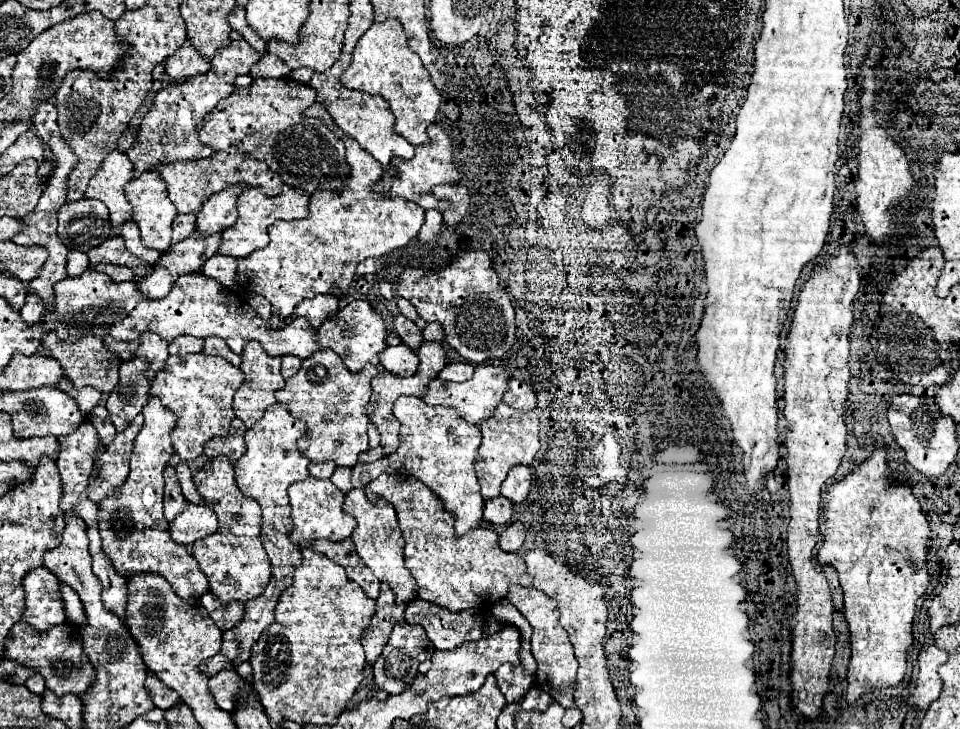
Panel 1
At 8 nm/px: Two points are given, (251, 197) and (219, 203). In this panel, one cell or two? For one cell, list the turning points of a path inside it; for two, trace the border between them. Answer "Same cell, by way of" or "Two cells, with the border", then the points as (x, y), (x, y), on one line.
Two cells, with the border (222, 233), (225, 233), (225, 231), (229, 227), (232, 227), (236, 223), (238, 217), (236, 202), (238, 196), (243, 192), (243, 189)

